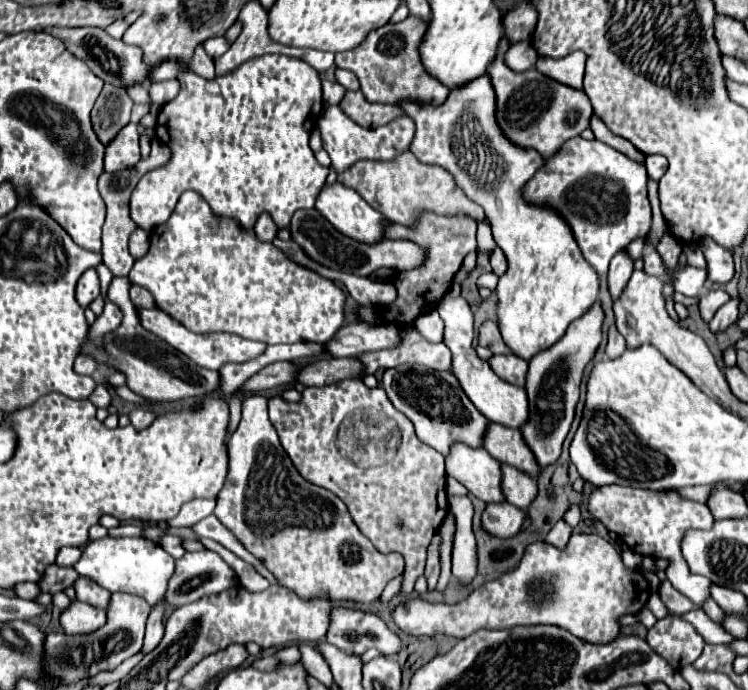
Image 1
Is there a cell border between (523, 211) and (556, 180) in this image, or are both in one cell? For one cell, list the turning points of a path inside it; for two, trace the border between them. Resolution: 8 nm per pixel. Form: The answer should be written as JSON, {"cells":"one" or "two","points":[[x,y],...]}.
{"cells":"two","points":[[546,159],[545,167],[538,169],[534,179],[525,186],[525,200],[528,200],[531,204],[547,205],[555,208],[569,223]]}

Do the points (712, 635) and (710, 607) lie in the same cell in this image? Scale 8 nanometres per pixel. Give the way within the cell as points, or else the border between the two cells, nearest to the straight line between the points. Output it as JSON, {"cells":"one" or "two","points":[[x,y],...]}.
{"cells":"two","points":[[703,609],[707,613],[707,616],[711,618],[711,620],[714,620],[719,626],[722,626]]}

